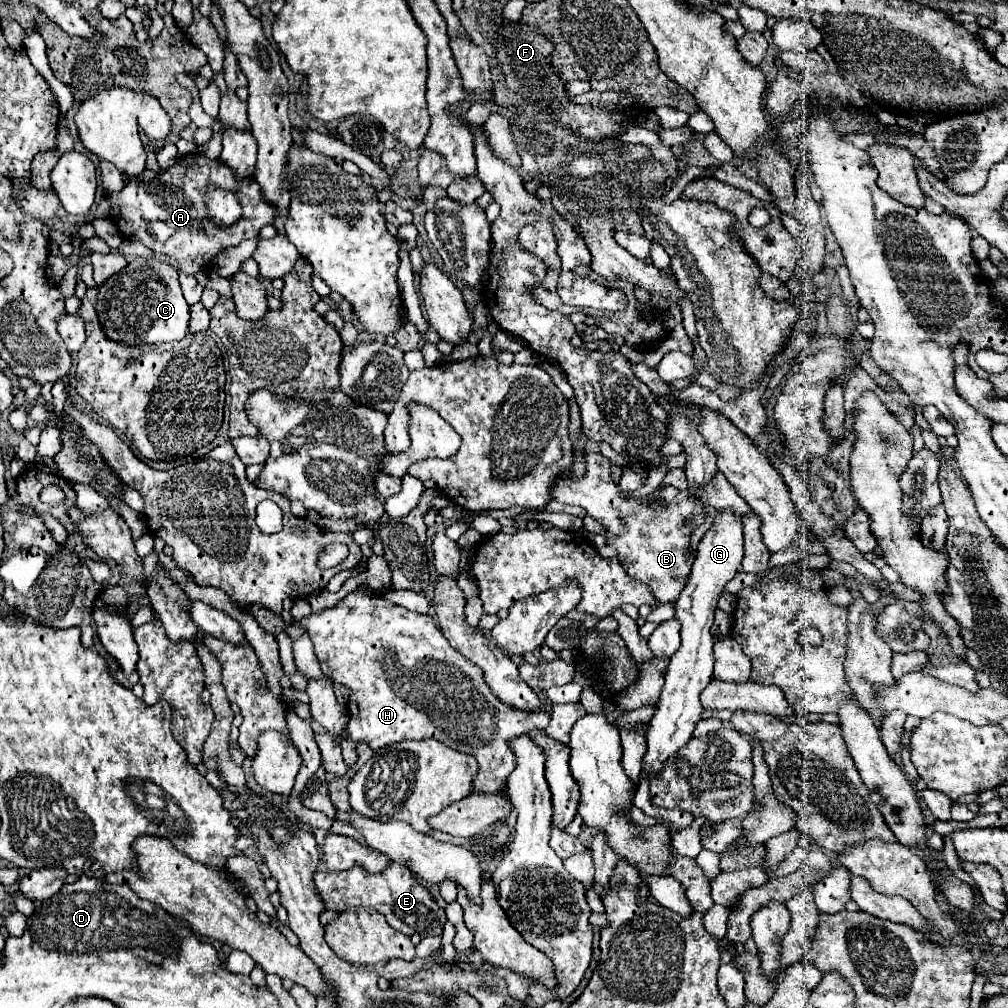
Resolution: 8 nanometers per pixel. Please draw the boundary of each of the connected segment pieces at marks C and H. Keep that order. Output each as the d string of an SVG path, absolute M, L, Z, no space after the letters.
M138 257L104 281L98 287L96 311L106 335L128 345L170 343L188 333L190 305L182 295L178 269L156 257Z
M350 593L336 607L322 613L312 613L310 617L294 623L300 623L310 633L320 667L332 673L336 683L344 683L352 689L352 697L348 701L350 721L346 731L338 735L346 763L358 761L358 745L368 745L372 751L378 751L384 745L400 743L404 739L424 741L432 737L456 751L472 755L478 761L478 773L472 779L474 791L502 791L506 787L508 775L516 769L516 757L512 755L510 741L528 729L545 729L550 723L550 715L544 709L524 715L500 703L484 683L480 669L450 647L448 639L430 615L408 611L400 605L380 597L370 597L366 593Z

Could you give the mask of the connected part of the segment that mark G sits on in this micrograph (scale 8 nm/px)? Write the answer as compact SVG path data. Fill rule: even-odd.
M718 509L712 527L704 533L704 537L698 543L696 561L692 565L688 585L684 587L680 599L674 603L676 619L682 625L682 645L676 651L676 655L670 659L666 671L666 685L660 695L658 711L650 721L650 729L646 735L648 751L644 755L642 769L648 771L650 775L654 771L660 771L668 755L676 753L680 747L684 747L684 743L688 743L696 723L702 719L704 707L700 703L700 693L706 687L706 683L712 679L712 671L714 671L714 653L712 653L714 641L710 627L714 621L716 603L724 593L728 581L740 571L742 557L744 557L742 517L732 509Z

